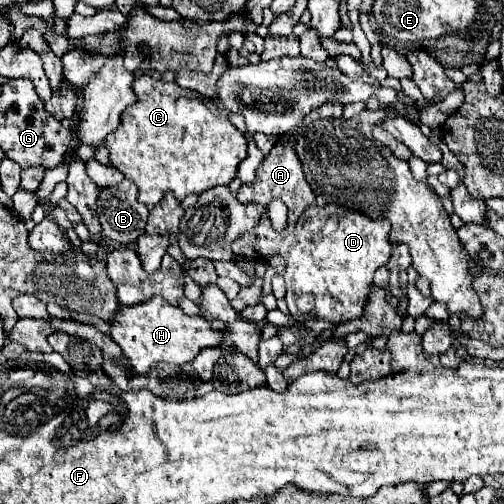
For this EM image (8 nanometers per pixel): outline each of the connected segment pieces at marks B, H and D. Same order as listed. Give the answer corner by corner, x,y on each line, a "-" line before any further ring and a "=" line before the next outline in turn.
122,179
120,185
100,189
96,215
102,225
102,235
122,245
130,245
144,233
148,209
136,199
134,181
=
158,295
140,305
122,305
116,309
108,325
108,335
120,345
134,371
140,375
148,373
154,363
164,361
170,365
182,365
192,361
200,349
224,343
222,331
214,331
200,315
188,317
180,307
172,307
=
324,205
324,207
308,207
294,229
298,241
292,245
288,257
286,257
286,303
290,309
290,315
296,321
302,319
324,319
330,323
342,323
350,321
362,315
364,299
368,297
368,287
372,283
372,277
376,269
388,263
391,257
392,245
388,241
390,225
386,219
370,219
358,211
350,211
338,205

